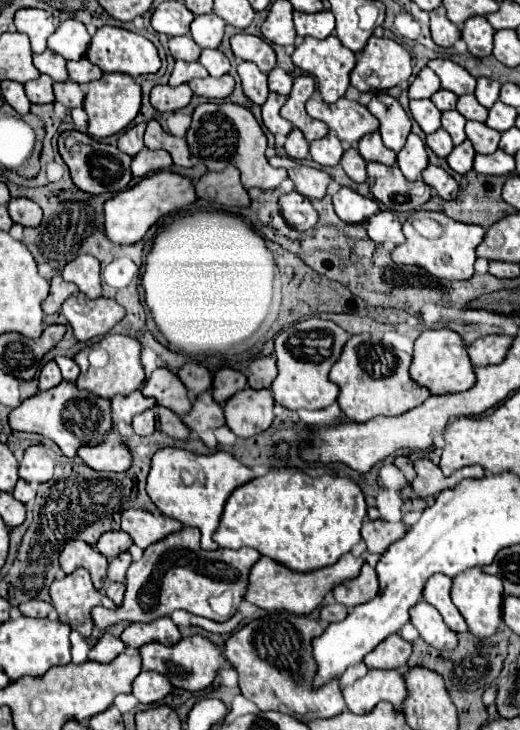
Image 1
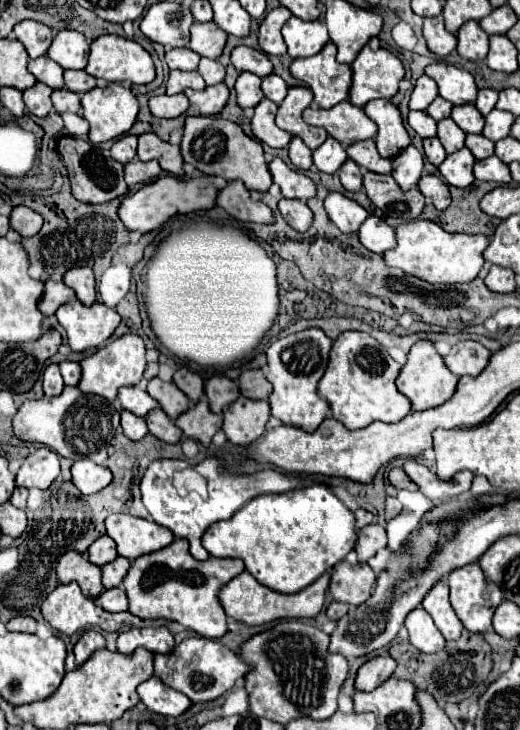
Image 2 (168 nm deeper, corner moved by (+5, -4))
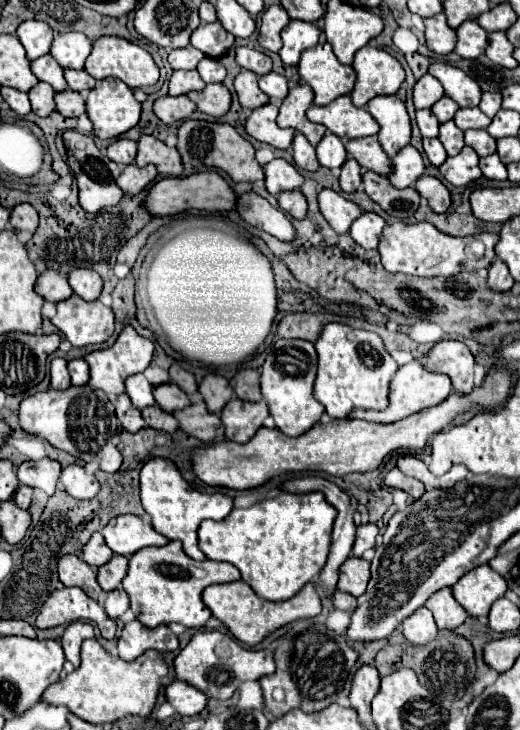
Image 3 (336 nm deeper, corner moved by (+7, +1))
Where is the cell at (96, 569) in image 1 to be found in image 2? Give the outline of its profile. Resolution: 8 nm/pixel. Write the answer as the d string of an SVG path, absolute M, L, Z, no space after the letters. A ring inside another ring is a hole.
M66 551L58 559L56 573L60 583L78 583L82 593L90 599L96 599L104 591L100 583L100 567L92 565L82 553Z

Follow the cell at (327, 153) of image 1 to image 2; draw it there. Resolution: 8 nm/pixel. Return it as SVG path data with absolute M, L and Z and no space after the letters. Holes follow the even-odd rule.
M328 137L316 151L314 151L314 165L322 171L322 173L336 173L342 163L348 159L344 147L334 139Z

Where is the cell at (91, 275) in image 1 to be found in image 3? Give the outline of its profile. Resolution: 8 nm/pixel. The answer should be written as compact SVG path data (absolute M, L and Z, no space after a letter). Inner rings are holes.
M76 268L68 274L68 284L84 300L96 300L102 290L102 278L88 268Z

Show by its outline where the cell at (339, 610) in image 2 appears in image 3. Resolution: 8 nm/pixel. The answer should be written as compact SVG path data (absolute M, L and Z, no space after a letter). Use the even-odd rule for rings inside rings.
M334 592L332 596L332 602L334 602L334 608L336 610L346 610L346 612L352 612L356 608L356 598L352 598L350 594L346 592Z

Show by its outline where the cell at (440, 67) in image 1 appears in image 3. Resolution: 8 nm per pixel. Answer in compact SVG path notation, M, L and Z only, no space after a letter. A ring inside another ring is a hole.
M434 62L430 64L428 72L440 80L440 84L444 86L444 92L462 108L466 106L478 106L480 102L480 86L476 84L474 78L470 78L466 72L462 72L460 68L454 68L450 64L444 62Z

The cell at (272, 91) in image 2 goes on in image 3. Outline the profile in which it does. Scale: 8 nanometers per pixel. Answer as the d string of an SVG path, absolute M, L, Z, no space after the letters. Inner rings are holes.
M268 72L268 74L260 76L258 86L262 88L262 92L266 92L276 102L280 102L288 94L288 80L276 72Z

